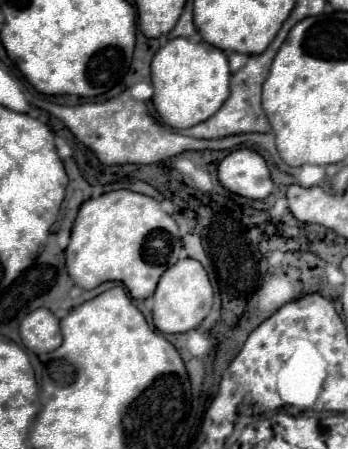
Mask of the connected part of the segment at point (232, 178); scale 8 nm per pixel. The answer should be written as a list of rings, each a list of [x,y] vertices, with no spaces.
[[[235,150],[219,164],[219,182],[245,198],[263,200],[271,194],[273,182],[265,160],[255,150]]]

